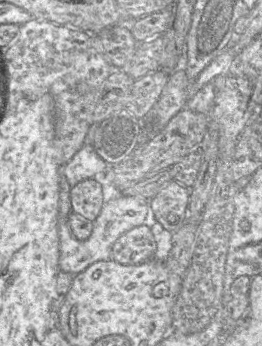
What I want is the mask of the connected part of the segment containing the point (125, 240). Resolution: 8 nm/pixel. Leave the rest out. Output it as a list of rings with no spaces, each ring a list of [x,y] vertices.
[[[146,224],[122,234],[112,245],[111,259],[121,264],[141,264],[152,258],[156,251],[154,235]]]

